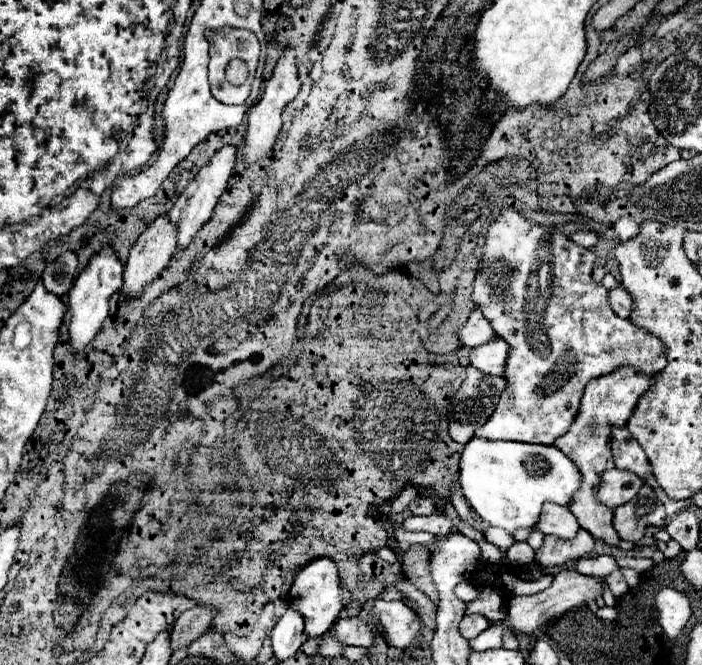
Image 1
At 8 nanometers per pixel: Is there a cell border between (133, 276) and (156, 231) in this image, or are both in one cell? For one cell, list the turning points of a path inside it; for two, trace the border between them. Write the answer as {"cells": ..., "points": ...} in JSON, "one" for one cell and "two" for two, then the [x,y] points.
{"cells":"one","points":[[134,250]]}

